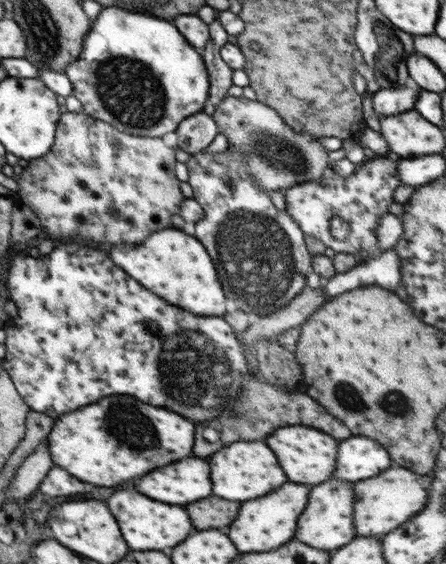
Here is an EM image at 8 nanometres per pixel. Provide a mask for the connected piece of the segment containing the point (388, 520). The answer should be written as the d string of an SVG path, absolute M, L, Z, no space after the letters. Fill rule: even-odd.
M393 464L372 478L355 482L353 523L356 537L383 537L419 513L426 506L428 495L417 477L415 472Z

